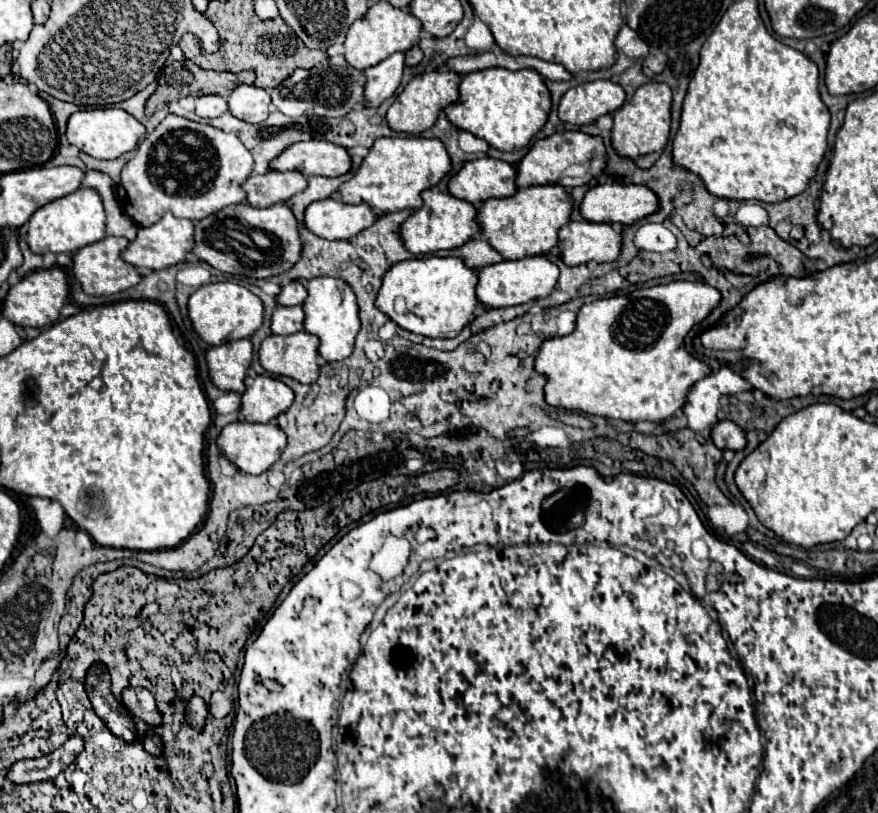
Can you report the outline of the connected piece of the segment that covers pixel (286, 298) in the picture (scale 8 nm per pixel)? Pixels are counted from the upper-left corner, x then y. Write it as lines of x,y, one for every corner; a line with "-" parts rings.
291,281
281,287
281,293
277,295
277,303
279,305
301,305
305,297
307,297
305,287
297,281

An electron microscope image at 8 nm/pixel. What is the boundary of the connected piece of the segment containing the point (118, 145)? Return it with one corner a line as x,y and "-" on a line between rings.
85,109
73,113
67,121
67,141
95,159
117,159
133,151
143,135
145,127
123,109

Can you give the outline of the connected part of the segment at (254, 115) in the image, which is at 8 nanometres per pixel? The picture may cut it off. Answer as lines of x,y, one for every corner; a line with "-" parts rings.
239,85
227,99
229,111
247,123
263,123
271,113
271,97
255,85

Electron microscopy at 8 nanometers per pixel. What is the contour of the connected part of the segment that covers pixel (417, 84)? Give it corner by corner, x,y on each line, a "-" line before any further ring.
443,69
441,71
429,71
429,73
413,77
409,81
409,85
393,101
393,105
387,109
385,119
387,119
389,129
401,131
401,133
415,133
415,135
429,129
435,123
439,111
445,105
457,101
457,97
459,97
457,87
459,87
459,75
455,75
451,71
443,71

